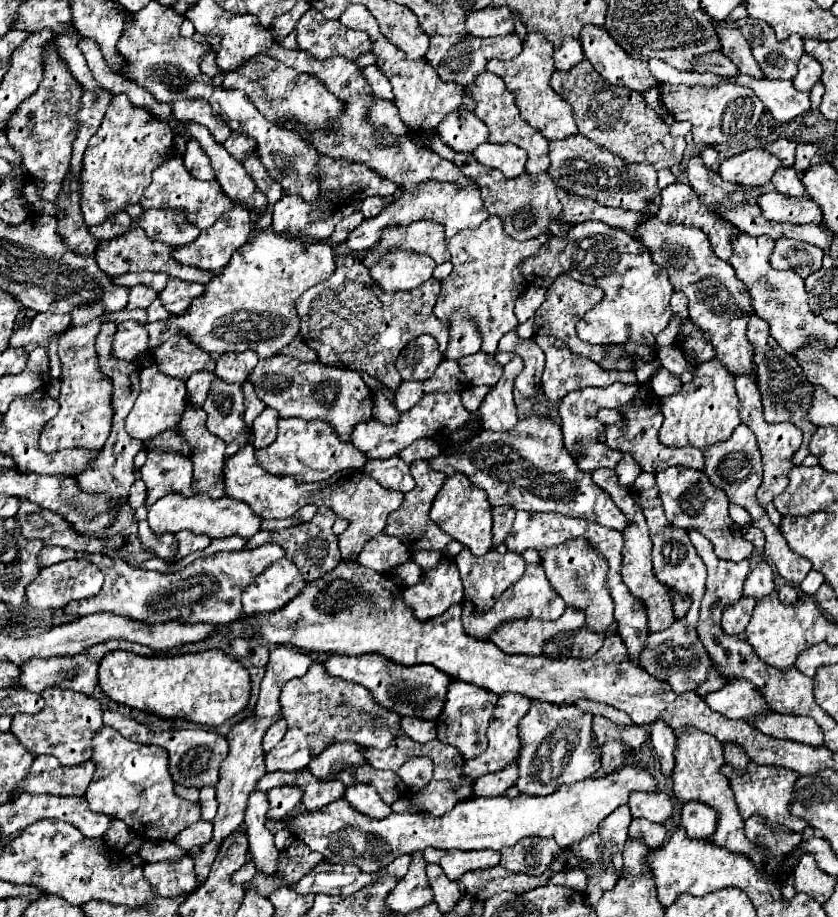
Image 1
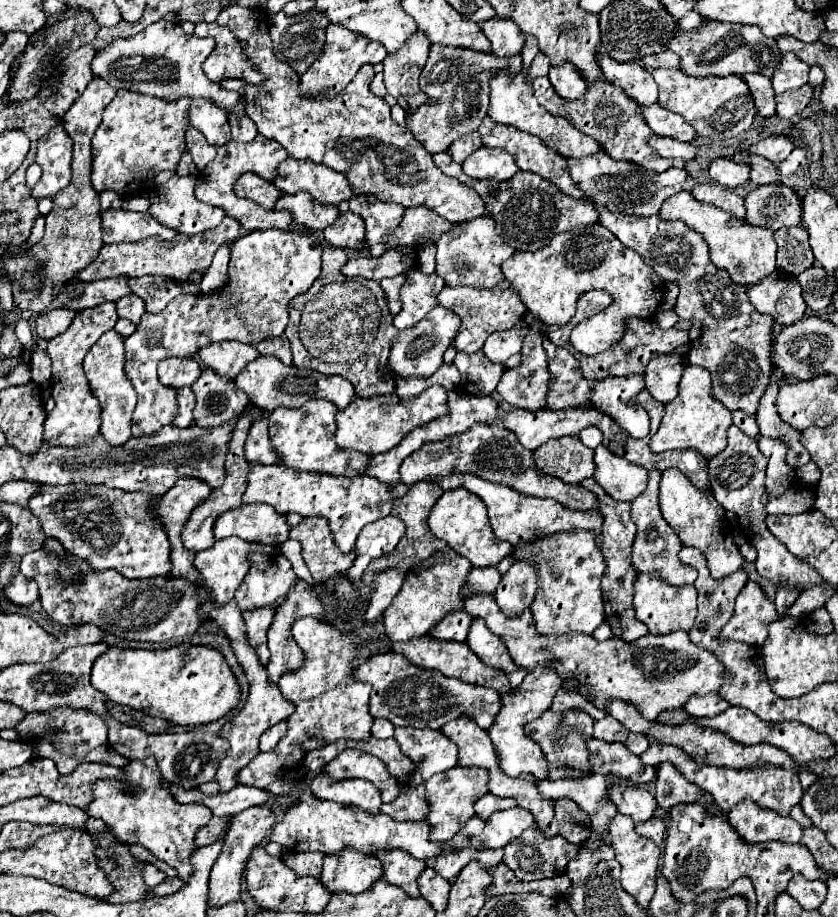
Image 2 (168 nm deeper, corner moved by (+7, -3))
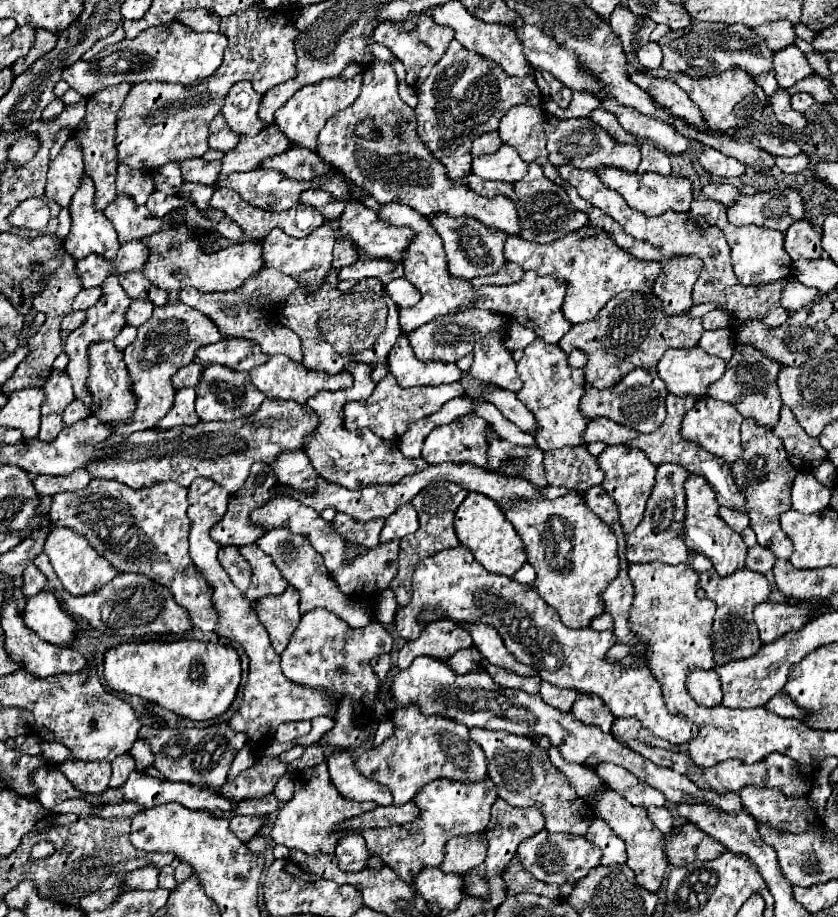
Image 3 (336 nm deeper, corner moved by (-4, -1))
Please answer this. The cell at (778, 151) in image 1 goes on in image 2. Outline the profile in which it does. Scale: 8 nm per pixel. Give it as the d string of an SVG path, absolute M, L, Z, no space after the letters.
M779 135L779 137L765 137L765 139L761 139L759 143L751 145L749 151L753 155L761 155L761 157L773 161L773 163L779 163L793 151L793 147L795 145L793 145L791 139Z

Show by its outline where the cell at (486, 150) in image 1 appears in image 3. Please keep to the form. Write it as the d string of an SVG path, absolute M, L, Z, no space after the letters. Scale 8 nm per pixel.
M502 145L492 155L476 157L472 161L472 171L482 179L520 181L528 171L528 163L522 161L520 155L510 145Z

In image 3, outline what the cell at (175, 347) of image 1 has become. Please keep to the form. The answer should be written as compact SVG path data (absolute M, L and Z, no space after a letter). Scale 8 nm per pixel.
M192 361L190 365L178 369L178 373L172 375L172 385L174 389L186 389L186 387L196 387L200 377L202 377L202 371L204 367L196 361Z

